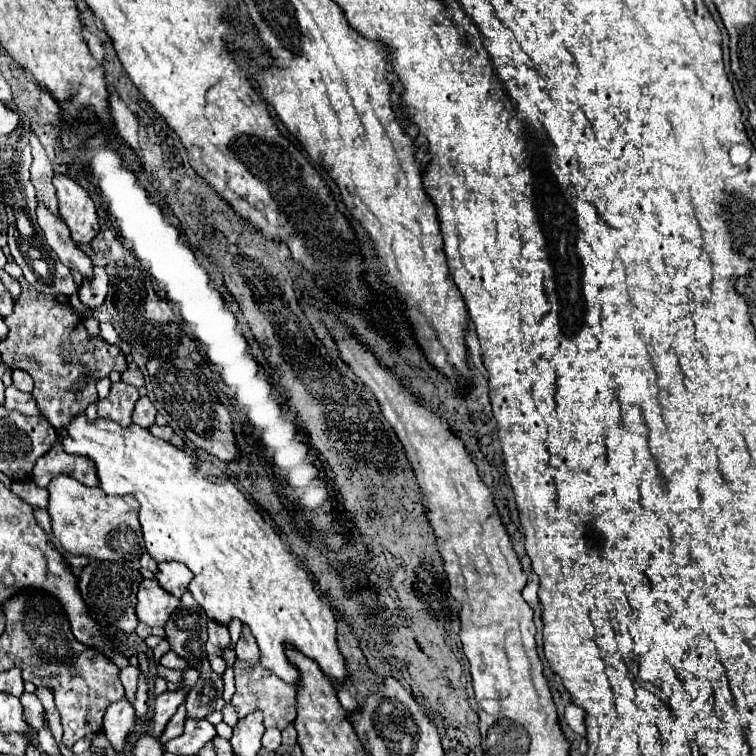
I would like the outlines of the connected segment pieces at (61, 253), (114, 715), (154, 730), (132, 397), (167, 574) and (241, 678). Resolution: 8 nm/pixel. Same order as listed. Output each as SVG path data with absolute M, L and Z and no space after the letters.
M41 202L37 208L37 222L45 232L45 238L49 242L49 246L53 248L53 252L59 256L59 260L69 268L69 270L77 270L83 278L91 278L93 276L93 262L91 258L71 240L69 228L65 226L65 222L61 222L61 218L55 218Z
M125 698L111 704L105 712L103 728L105 728L105 736L111 744L111 748L117 754L123 754L125 742L127 742L129 734L135 728L135 710L133 710L133 706Z
M181 688L179 690L167 690L167 692L159 694L155 698L155 706L153 706L153 720L143 726L145 732L159 738L163 728L167 726L167 722L171 720L171 716L177 712L177 708L183 702L185 702L185 690L181 690Z
M117 382L111 386L111 392L107 398L97 400L97 416L109 418L121 424L123 428L127 428L131 424L131 414L137 400L139 400L139 392L135 386Z
M163 562L157 566L159 566L159 572L157 572L159 584L180 599L187 591L189 582L193 580L193 574L189 570L185 570L185 566L179 562Z
M243 626L241 638L239 638L237 646L235 646L235 654L237 654L237 660L235 660L233 668L235 668L237 692L235 692L233 700L231 700L231 704L239 712L239 718L251 714L251 710L257 708L257 710L263 712L267 728L285 730L287 724L291 724L295 720L295 716L297 716L297 710L295 710L297 690L293 686L283 684L283 680L275 678L275 674L271 674L271 670L265 670L259 664L259 648L257 648L257 642L255 642L253 634L247 630L247 626Z

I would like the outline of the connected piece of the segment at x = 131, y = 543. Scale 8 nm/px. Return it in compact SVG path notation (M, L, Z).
M61 474L47 486L51 526L55 538L69 554L83 554L97 560L139 560L145 552L139 526L139 502L133 496L109 496L99 486L89 488L75 478Z

